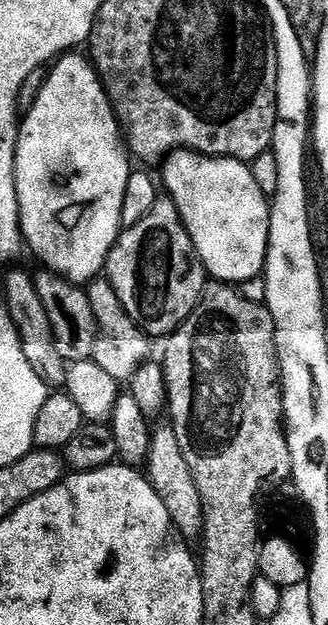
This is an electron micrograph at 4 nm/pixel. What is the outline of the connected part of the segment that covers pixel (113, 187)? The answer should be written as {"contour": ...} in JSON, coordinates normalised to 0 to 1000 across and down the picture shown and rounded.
{"contour":[[[198,85],[155,102],[152,112],[159,115],[152,112],[143,115],[104,168],[58,192],[49,219],[49,314],[55,315],[55,334],[61,336],[61,373],[79,395],[88,395],[122,413],[137,414],[146,419],[137,422],[155,432],[177,434],[195,446],[210,446],[216,453],[256,456],[320,432],[329,406],[341,403],[341,394],[354,390],[354,384],[366,379],[375,317],[384,310],[387,286],[402,278],[405,269],[390,266],[396,243],[366,208],[366,197],[354,190],[354,179],[341,176],[341,163],[329,160],[329,152],[317,146],[317,138],[305,133],[305,123],[296,120],[290,107],[253,86],[247,88],[244,85]]]}

